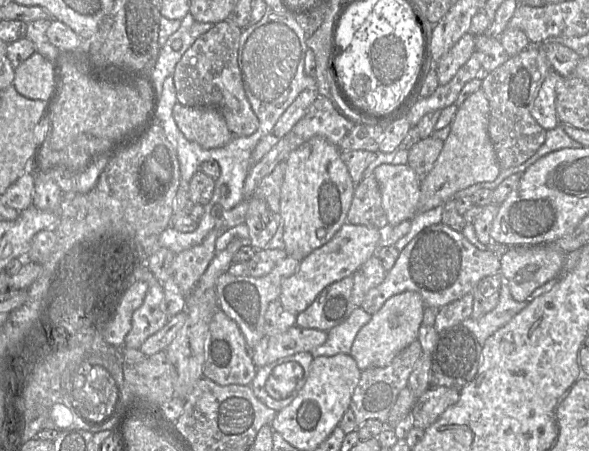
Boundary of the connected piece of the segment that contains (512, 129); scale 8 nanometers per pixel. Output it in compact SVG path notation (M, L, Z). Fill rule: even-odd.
M539 45L529 46L509 59L482 81L482 90L489 102L488 136L496 153L500 171L519 166L531 158L542 146L546 130L532 116L532 107L540 87L552 70Z

